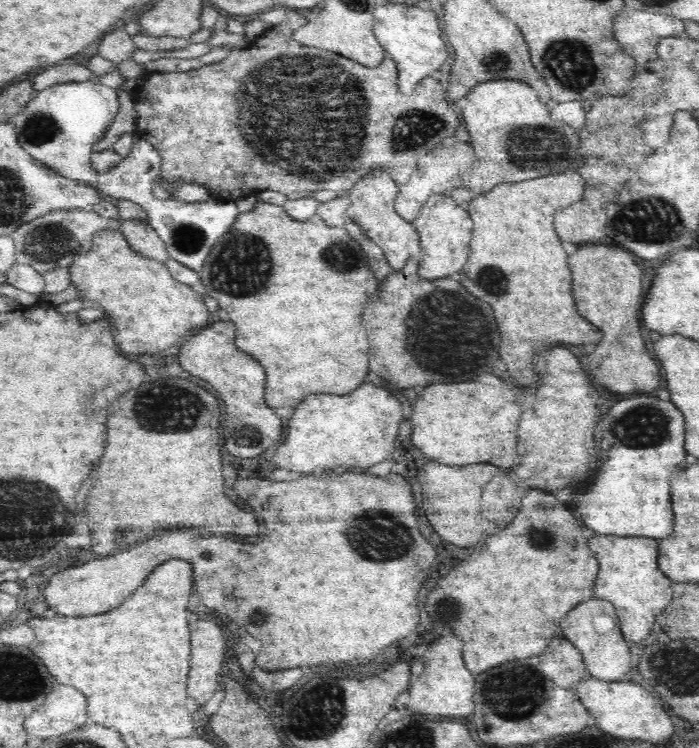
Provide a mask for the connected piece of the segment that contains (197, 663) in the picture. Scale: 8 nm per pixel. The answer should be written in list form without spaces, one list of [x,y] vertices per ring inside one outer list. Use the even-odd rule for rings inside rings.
[[[198,620],[190,624],[190,630],[192,630],[192,668],[190,668],[190,678],[188,678],[188,694],[196,698],[200,704],[206,704],[218,690],[218,674],[227,660],[226,640],[224,640],[222,628],[214,622]]]

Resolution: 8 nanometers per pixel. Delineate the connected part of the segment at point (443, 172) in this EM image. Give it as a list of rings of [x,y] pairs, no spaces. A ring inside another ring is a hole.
[[[446,140],[450,146],[442,146],[438,144],[434,152],[428,152],[426,156],[420,158],[416,172],[412,174],[410,180],[406,184],[399,185],[399,193],[395,201],[396,212],[410,223],[416,220],[422,204],[426,204],[428,196],[432,194],[444,195],[449,194],[450,190],[460,186],[465,181],[466,176],[462,176],[466,172],[466,168],[470,168],[474,162],[474,149],[470,142],[462,140]]]

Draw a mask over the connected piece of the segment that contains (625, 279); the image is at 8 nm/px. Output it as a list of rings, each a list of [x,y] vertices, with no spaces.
[[[582,246],[576,254],[570,256],[570,270],[572,270],[572,290],[574,290],[574,300],[578,304],[580,314],[590,320],[594,326],[602,328],[604,340],[598,342],[596,350],[588,356],[588,374],[592,374],[594,382],[610,388],[612,392],[620,394],[630,394],[630,392],[650,392],[652,388],[660,386],[660,368],[654,362],[654,358],[646,352],[646,342],[640,330],[640,320],[638,312],[642,308],[642,270],[634,262],[632,254],[622,250],[622,248],[610,248],[610,246]]]

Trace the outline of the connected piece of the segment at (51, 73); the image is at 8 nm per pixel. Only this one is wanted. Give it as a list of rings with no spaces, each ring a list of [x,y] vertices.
[[[62,64],[62,66],[54,66],[54,68],[48,68],[44,72],[40,72],[36,78],[34,78],[34,89],[37,91],[44,91],[50,86],[58,85],[61,83],[70,82],[82,82],[85,83],[88,80],[95,80],[97,74],[89,66],[83,66],[80,64]]]

